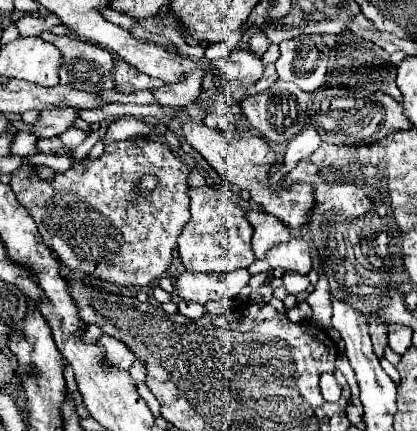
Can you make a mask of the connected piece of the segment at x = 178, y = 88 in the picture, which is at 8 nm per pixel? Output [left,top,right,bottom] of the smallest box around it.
[154,74,204,106]

